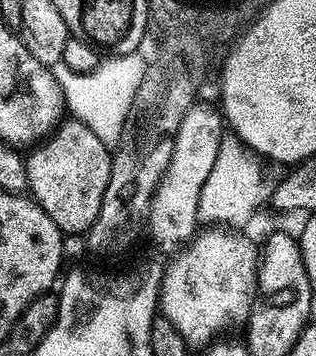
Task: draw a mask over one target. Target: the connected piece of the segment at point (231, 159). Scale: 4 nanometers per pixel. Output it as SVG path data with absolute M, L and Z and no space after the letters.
M224 136L219 140L213 167L197 196L198 215L208 224L223 224L228 228L244 228L263 202L271 199L273 187L268 186L268 174L264 171L265 159L255 150L248 149L239 138Z

